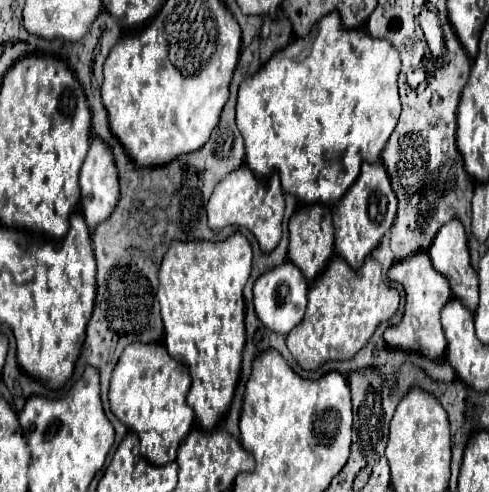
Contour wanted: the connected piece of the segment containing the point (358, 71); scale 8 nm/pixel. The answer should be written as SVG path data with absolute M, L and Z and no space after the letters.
M337 12L323 16L305 38L293 40L275 52L259 72L239 86L237 128L245 140L247 166L255 176L269 176L277 170L283 190L305 202L337 204L359 176L361 164L379 160L399 120L399 72L399 52L387 40L371 38L359 30L345 30Z

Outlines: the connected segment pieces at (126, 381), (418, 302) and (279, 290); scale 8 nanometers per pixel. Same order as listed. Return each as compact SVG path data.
M129 344L111 378L109 402L113 414L139 436L139 448L143 456L157 464L169 464L175 460L179 444L185 440L187 432L191 432L195 414L187 404L187 392L191 388L191 376L179 368L179 360L169 356L163 344Z
M415 252L415 256L407 256L407 260L399 260L389 268L389 280L401 282L405 288L405 312L399 324L393 324L385 330L383 338L391 348L403 350L421 350L433 360L441 360L445 356L445 334L439 322L441 308L451 300L451 290L447 278L437 272L431 264L429 254Z
M285 262L281 266L275 266L261 274L257 282L253 284L253 304L257 318L273 332L277 334L289 334L305 316L305 306L307 306L307 280L295 268L295 264Z

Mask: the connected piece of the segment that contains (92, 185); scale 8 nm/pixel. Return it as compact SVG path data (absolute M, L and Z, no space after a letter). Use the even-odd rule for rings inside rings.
M99 138L91 140L89 154L81 166L79 186L85 220L93 230L99 222L107 220L119 198L115 160L111 156L111 148L107 148Z

